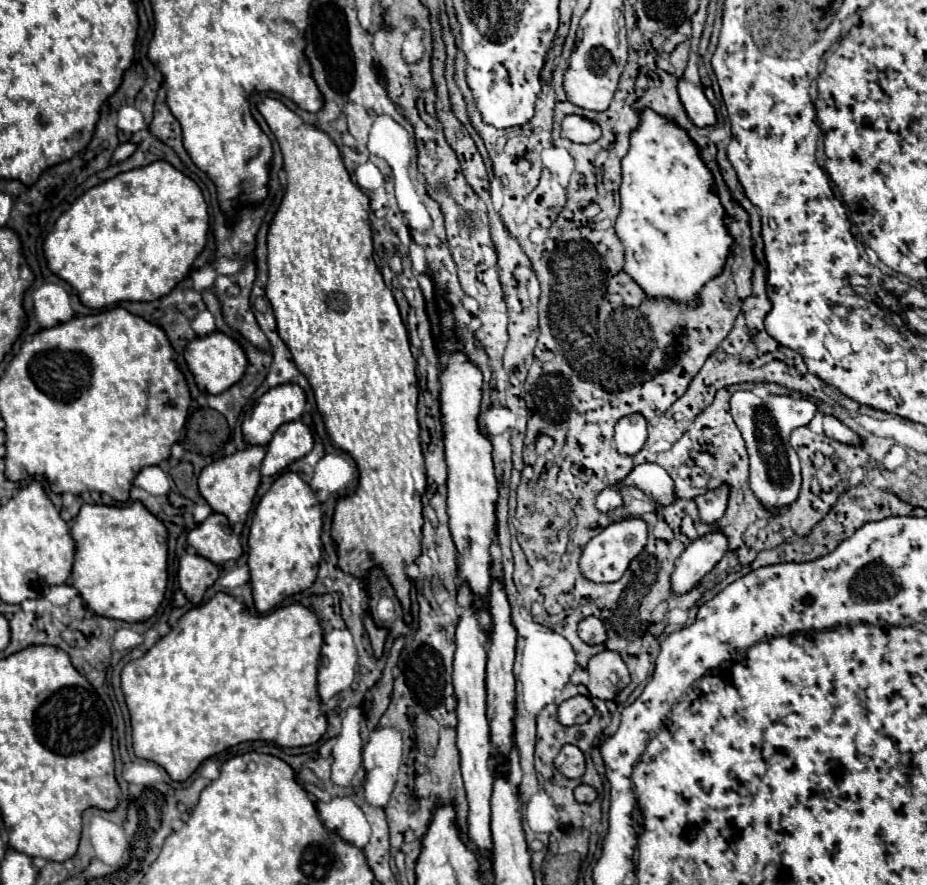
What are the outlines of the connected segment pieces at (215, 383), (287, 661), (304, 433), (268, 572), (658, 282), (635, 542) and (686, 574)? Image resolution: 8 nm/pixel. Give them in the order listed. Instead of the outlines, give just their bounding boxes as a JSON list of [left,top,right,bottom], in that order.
[[185,330,247,394],[121,592,327,782],[261,420,313,474],[249,472,323,612],[615,110,733,306],[579,518,647,582],[671,532,729,594]]

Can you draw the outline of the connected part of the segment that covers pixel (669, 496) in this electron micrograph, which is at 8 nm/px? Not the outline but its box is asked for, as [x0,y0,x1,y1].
[621,462,673,504]

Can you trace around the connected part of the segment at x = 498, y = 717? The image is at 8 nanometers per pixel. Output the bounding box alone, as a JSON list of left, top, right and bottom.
[487,580,515,760]

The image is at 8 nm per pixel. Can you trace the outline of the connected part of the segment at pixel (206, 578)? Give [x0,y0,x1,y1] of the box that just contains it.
[179,554,219,604]

